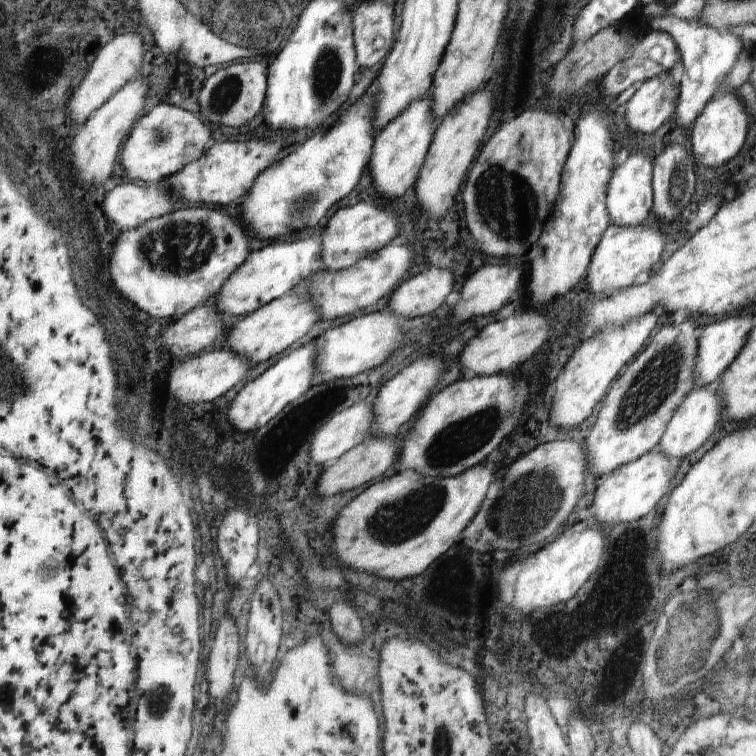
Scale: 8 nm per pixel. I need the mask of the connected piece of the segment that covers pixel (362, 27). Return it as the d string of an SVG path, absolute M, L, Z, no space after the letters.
M374 1L356 7L351 14L355 59L359 68L374 68L391 51L399 16L392 14L390 6Z

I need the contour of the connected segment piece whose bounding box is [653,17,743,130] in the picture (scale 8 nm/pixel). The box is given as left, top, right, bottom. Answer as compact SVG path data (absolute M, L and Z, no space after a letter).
M676 17L655 19L653 28L668 33L679 49L683 71L679 74L679 99L675 100L674 114L671 119L674 129L690 130L706 103L712 99L713 95L717 95L718 87L725 80L727 72L733 68L743 47L740 39L732 36L727 30L715 30L708 25L696 25Z

